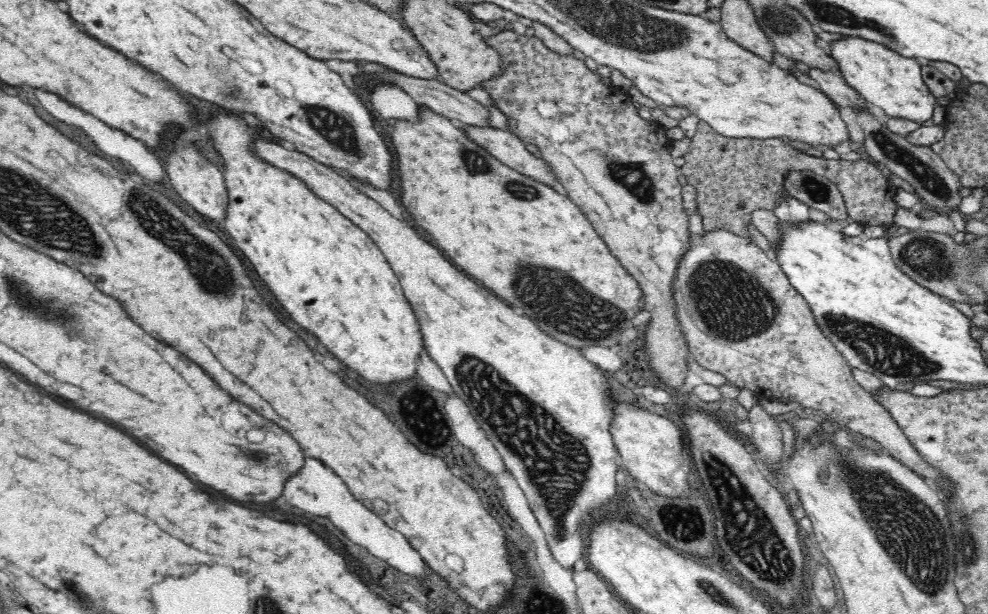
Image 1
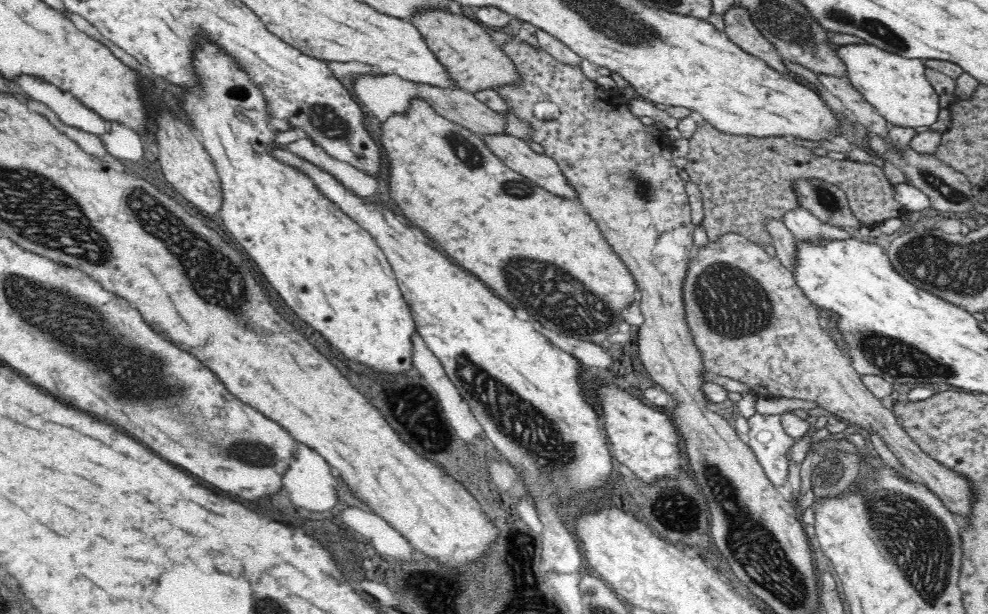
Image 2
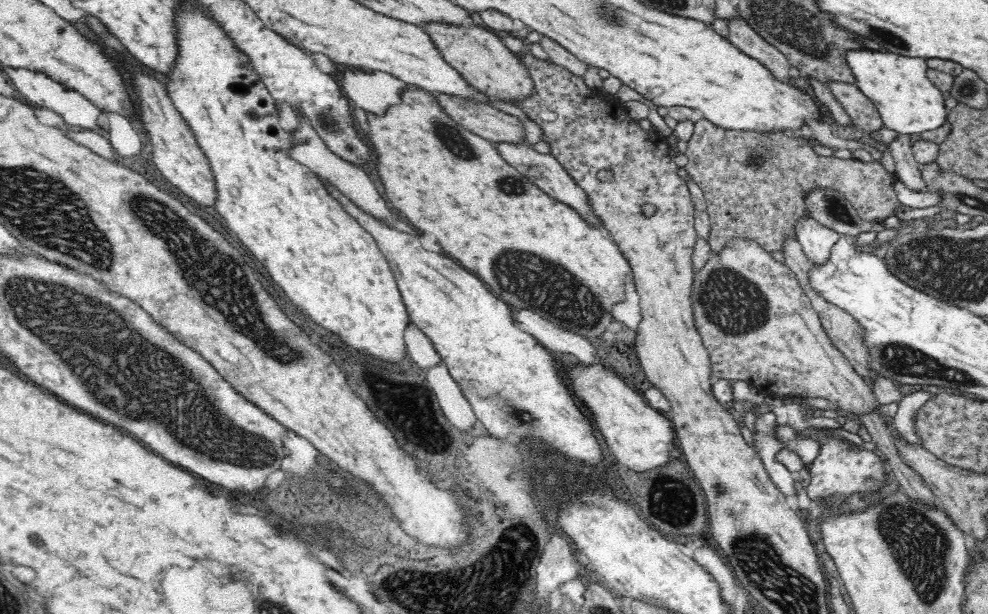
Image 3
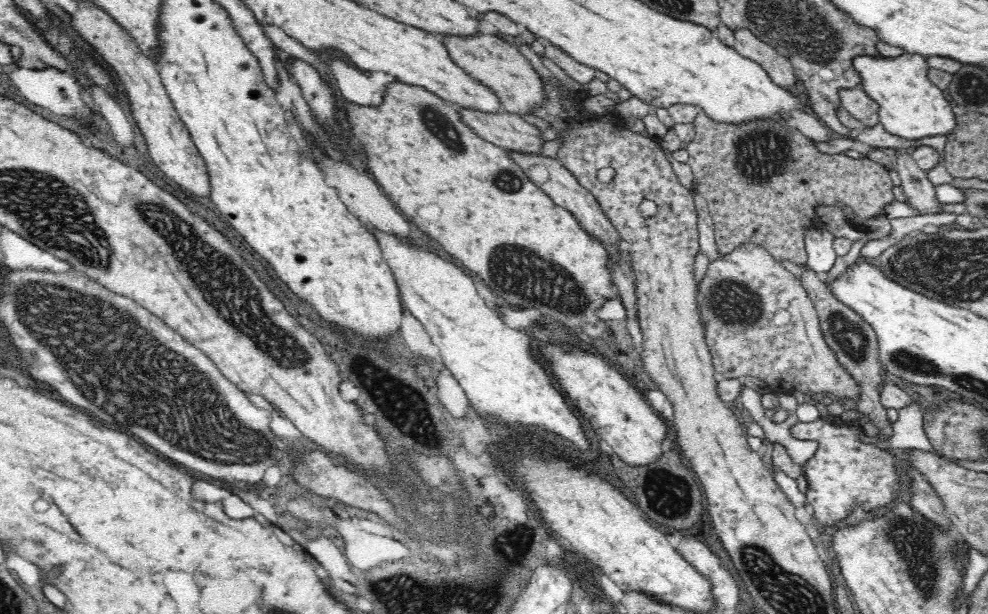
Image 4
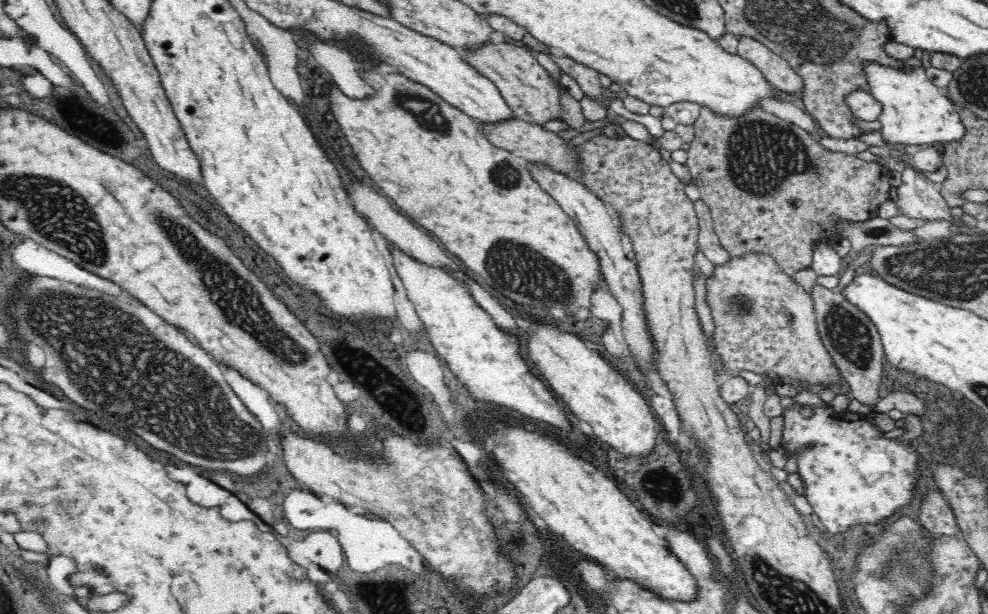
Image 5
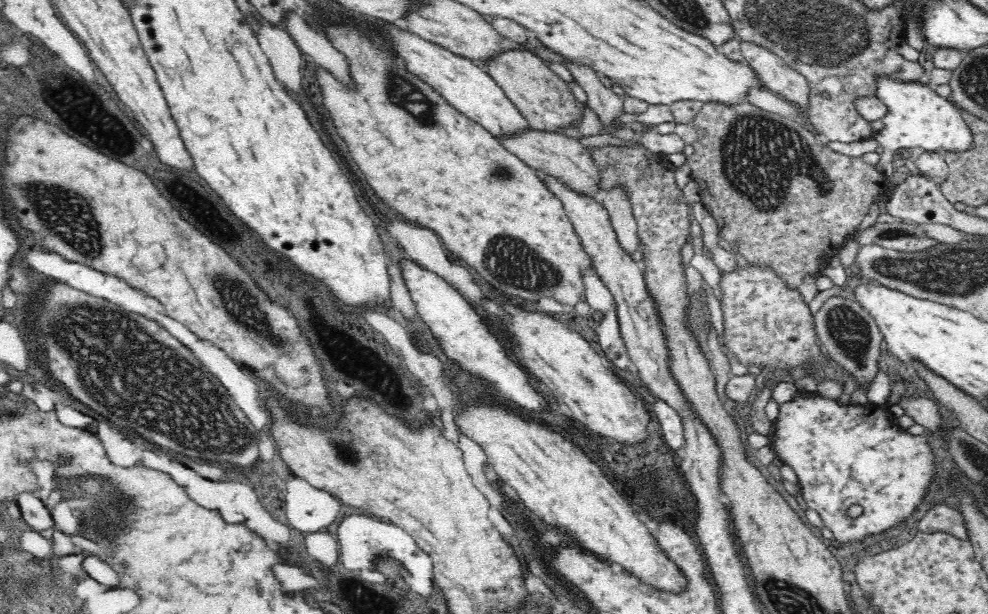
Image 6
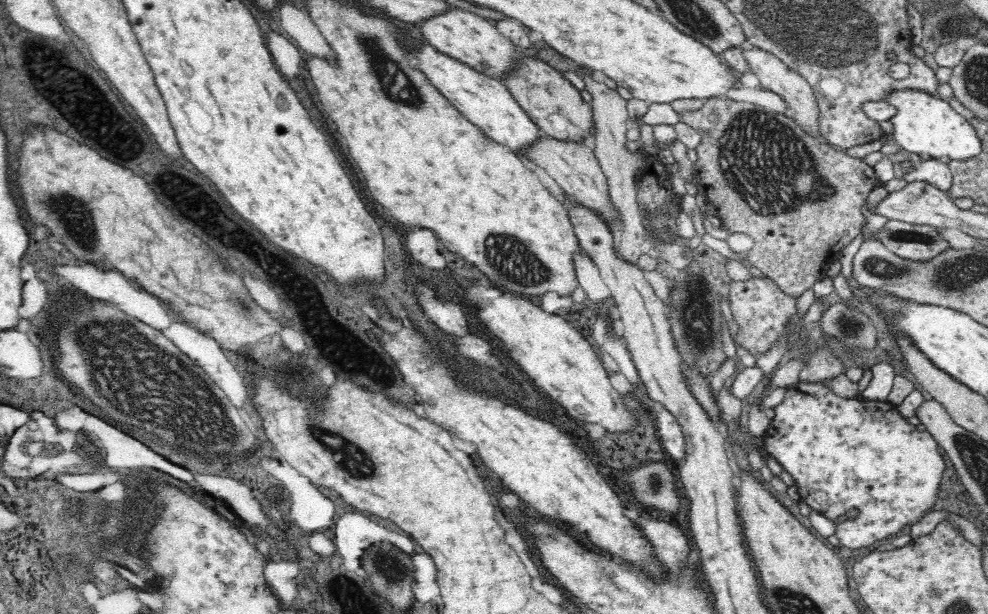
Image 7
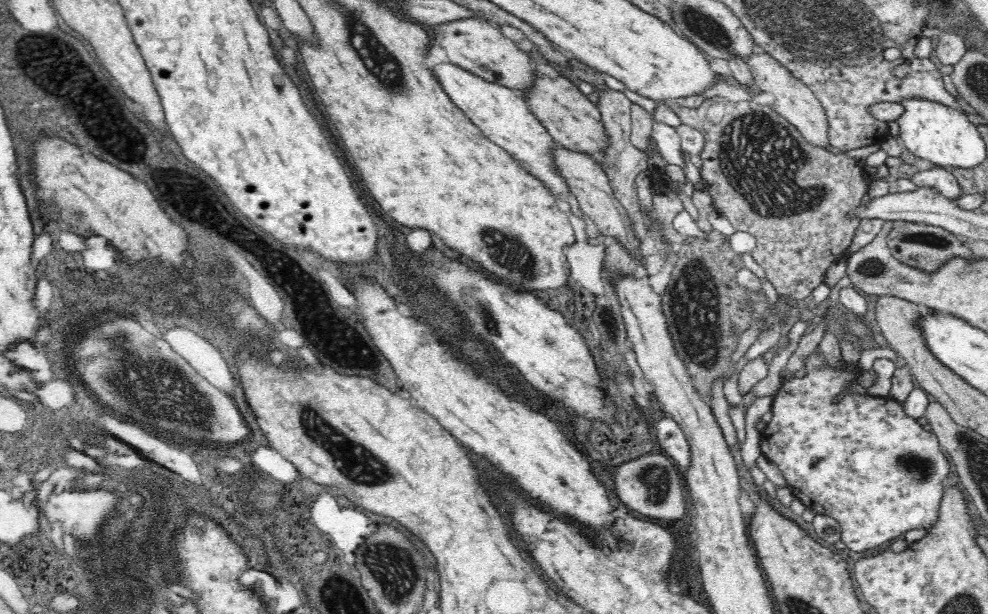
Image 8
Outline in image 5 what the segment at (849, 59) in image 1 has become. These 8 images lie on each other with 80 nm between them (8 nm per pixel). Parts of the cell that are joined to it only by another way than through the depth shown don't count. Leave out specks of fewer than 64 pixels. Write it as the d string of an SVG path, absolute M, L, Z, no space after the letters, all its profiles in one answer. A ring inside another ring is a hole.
M916 49L913 56L904 60L906 70L894 70L887 66L870 64L866 77L870 94L882 103L878 120L882 123L880 134L883 142L892 146L938 146L962 142L966 128L956 111L956 104L946 95L944 88L934 86L926 76L922 62L922 50Z

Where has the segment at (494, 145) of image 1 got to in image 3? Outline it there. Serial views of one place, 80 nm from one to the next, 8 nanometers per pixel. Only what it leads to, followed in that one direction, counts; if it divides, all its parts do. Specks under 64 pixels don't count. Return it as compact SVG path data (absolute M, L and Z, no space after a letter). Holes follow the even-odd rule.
M502 144L497 146L502 157L506 159L520 174L524 174L526 178L538 188L541 188L546 194L550 195L556 202L560 204L570 206L572 210L576 210L582 218L594 228L605 231L604 221L594 213L592 203L589 201L589 194L573 180L569 171L562 166L562 163L558 161L552 154L538 153L532 146L518 146L511 144Z

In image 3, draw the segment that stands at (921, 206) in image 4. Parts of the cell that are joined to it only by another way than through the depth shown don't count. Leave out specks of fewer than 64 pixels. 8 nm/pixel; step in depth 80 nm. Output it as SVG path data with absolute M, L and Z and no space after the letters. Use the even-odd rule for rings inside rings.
M900 134L900 138L896 138L888 147L896 164L898 179L902 181L908 190L928 194L930 188L922 176L919 162L913 155L910 136Z

